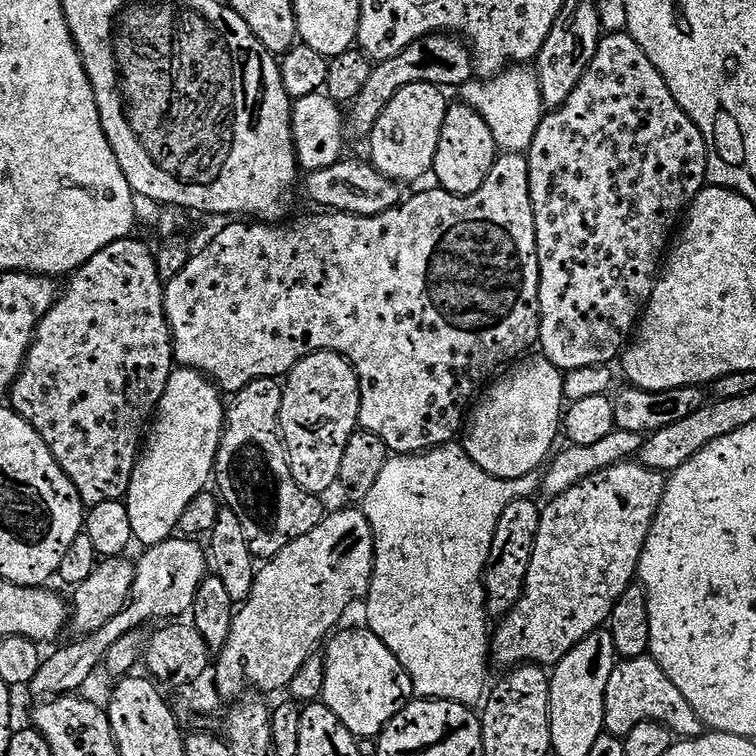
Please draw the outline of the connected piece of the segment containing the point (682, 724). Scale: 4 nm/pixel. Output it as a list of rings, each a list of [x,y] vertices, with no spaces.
[[[630,586],[612,607],[610,617],[610,635],[616,647],[617,657],[640,656],[637,660],[621,659],[606,690],[604,699],[604,727],[611,735],[617,738],[627,738],[636,724],[660,722],[668,712],[666,724],[677,737],[691,738],[704,735],[706,729],[703,722],[694,714],[690,702],[682,698],[682,690],[668,681],[668,676],[656,665],[656,661],[648,652],[650,626],[648,625],[648,598],[640,586]]]

